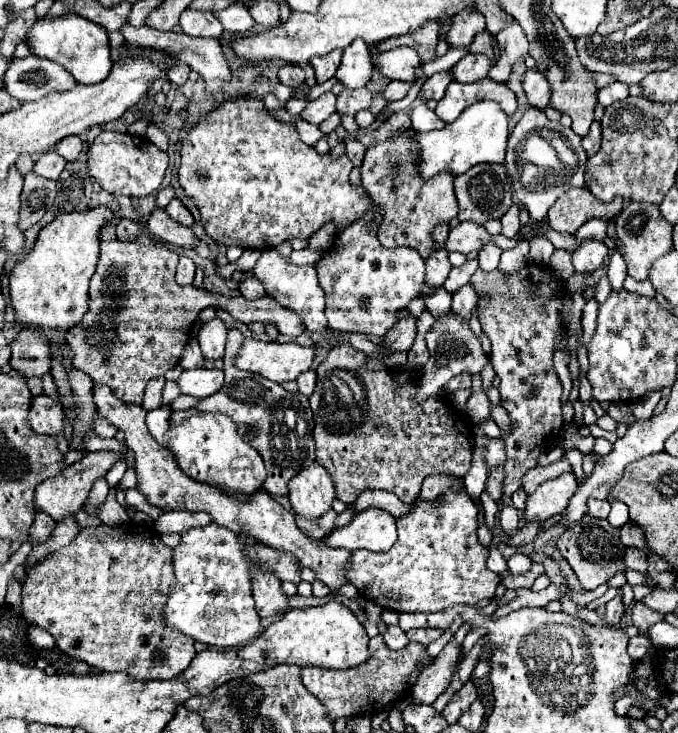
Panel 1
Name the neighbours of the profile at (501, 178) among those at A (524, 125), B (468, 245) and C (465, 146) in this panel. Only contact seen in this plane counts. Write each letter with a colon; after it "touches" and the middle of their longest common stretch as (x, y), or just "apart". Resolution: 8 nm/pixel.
A: touches (510, 182)
B: touches (472, 222)
C: touches (479, 164)

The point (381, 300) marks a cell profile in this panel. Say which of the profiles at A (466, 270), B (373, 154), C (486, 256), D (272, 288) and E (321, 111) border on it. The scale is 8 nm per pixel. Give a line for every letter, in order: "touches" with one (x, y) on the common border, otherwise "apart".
A: apart
B: touches (398, 246)
C: apart
D: touches (323, 297)
E: apart

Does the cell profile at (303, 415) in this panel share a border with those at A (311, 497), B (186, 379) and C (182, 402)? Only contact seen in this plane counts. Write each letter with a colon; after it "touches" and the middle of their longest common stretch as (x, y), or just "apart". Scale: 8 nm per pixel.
A: touches (297, 474)
B: touches (216, 391)
C: touches (187, 409)

